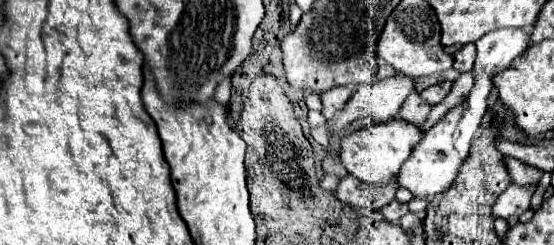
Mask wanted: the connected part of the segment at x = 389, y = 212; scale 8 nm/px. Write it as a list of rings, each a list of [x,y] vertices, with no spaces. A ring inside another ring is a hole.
[[[393,200],[393,202],[387,204],[381,212],[383,212],[383,216],[385,216],[387,222],[391,222],[391,224],[399,224],[399,218],[405,216],[409,210],[407,210],[407,204],[401,204],[401,202]]]

